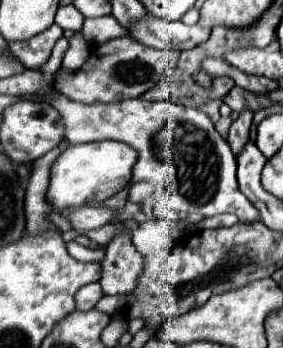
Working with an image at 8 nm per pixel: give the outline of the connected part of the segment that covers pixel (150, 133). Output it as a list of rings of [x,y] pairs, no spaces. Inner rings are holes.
[[[60,95],[52,105],[62,113],[66,125],[66,141],[70,145],[92,141],[122,141],[138,151],[132,183],[154,183],[154,195],[166,197],[168,209],[178,215],[214,217],[220,213],[234,213],[240,223],[260,221],[258,211],[240,193],[236,183],[236,159],[220,133],[214,129],[210,117],[192,107],[170,101],[124,99],[118,103],[84,105]]]

